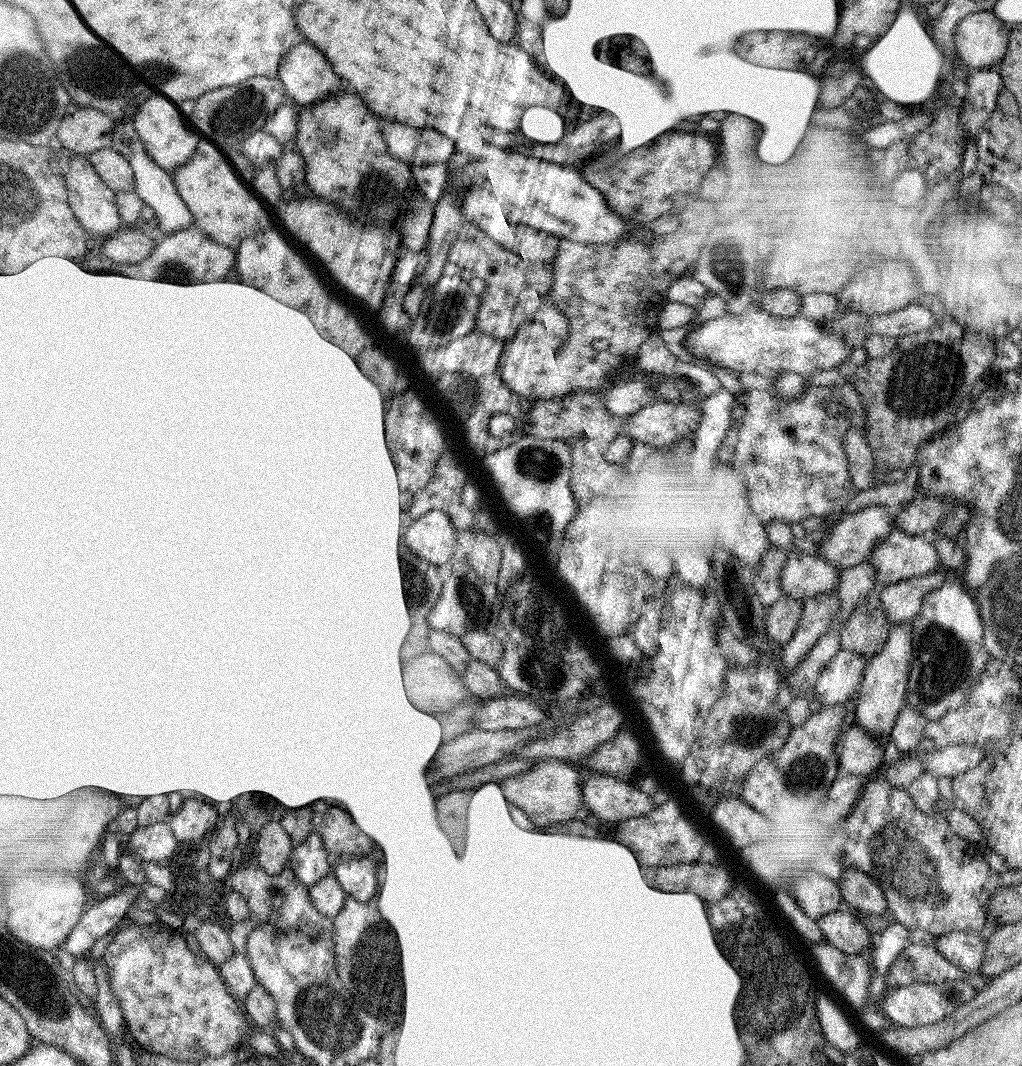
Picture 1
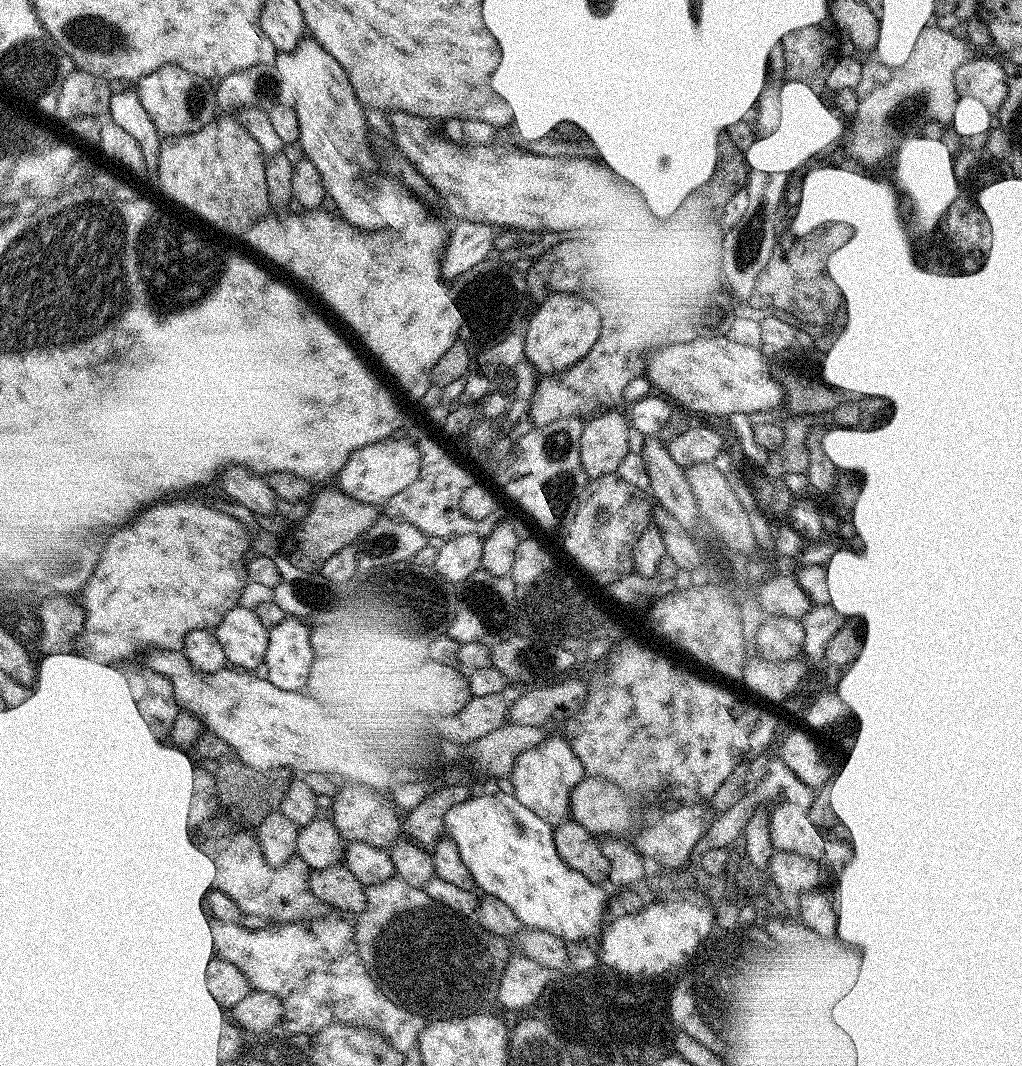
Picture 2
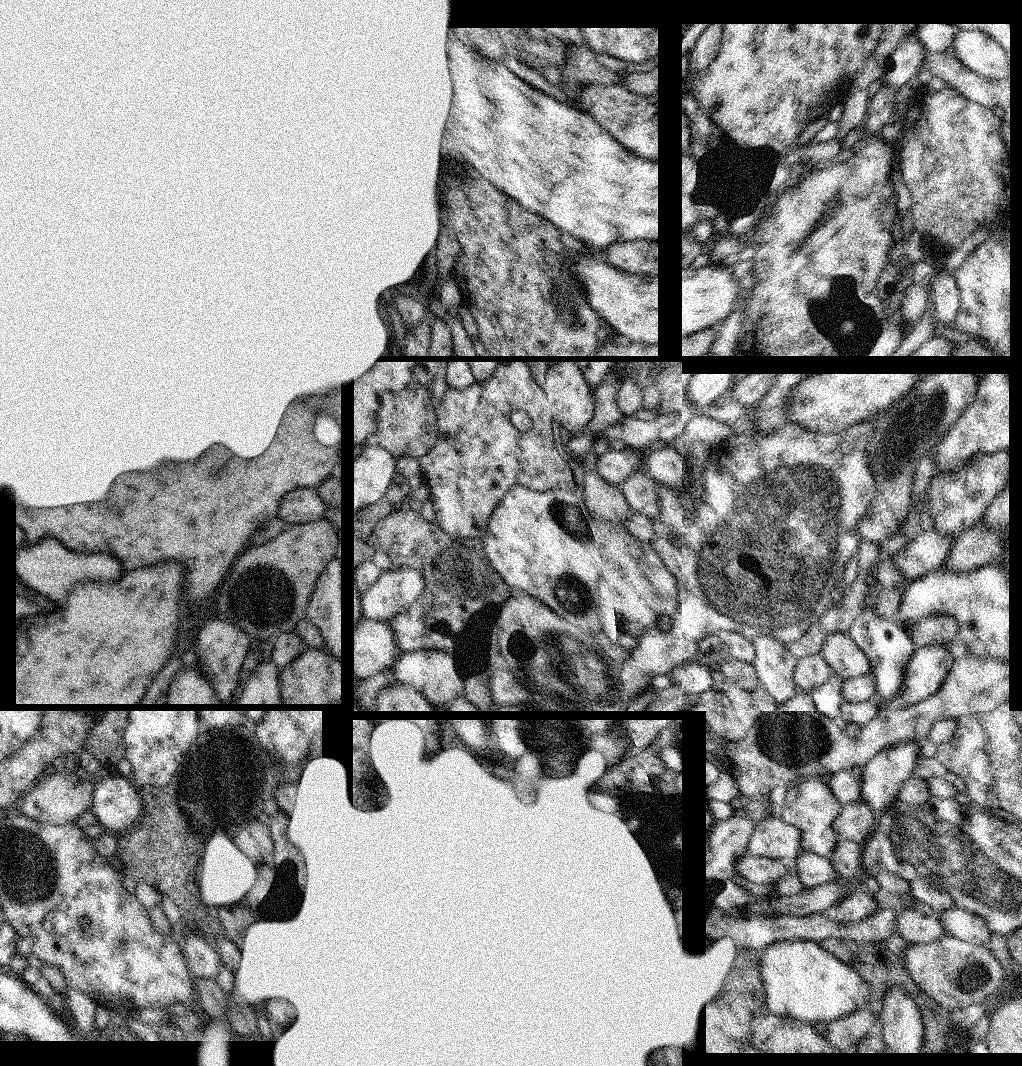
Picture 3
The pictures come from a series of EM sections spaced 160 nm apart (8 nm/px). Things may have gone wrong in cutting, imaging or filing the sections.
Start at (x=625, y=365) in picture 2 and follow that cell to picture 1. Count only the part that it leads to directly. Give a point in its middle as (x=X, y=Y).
(x=612, y=283)

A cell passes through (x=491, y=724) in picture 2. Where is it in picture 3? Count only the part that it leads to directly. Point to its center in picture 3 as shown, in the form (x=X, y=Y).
(x=287, y=728)

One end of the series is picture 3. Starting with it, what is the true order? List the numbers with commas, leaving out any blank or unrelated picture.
3, 1, 2

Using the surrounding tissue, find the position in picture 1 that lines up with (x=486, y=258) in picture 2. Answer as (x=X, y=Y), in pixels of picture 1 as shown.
(x=462, y=265)

